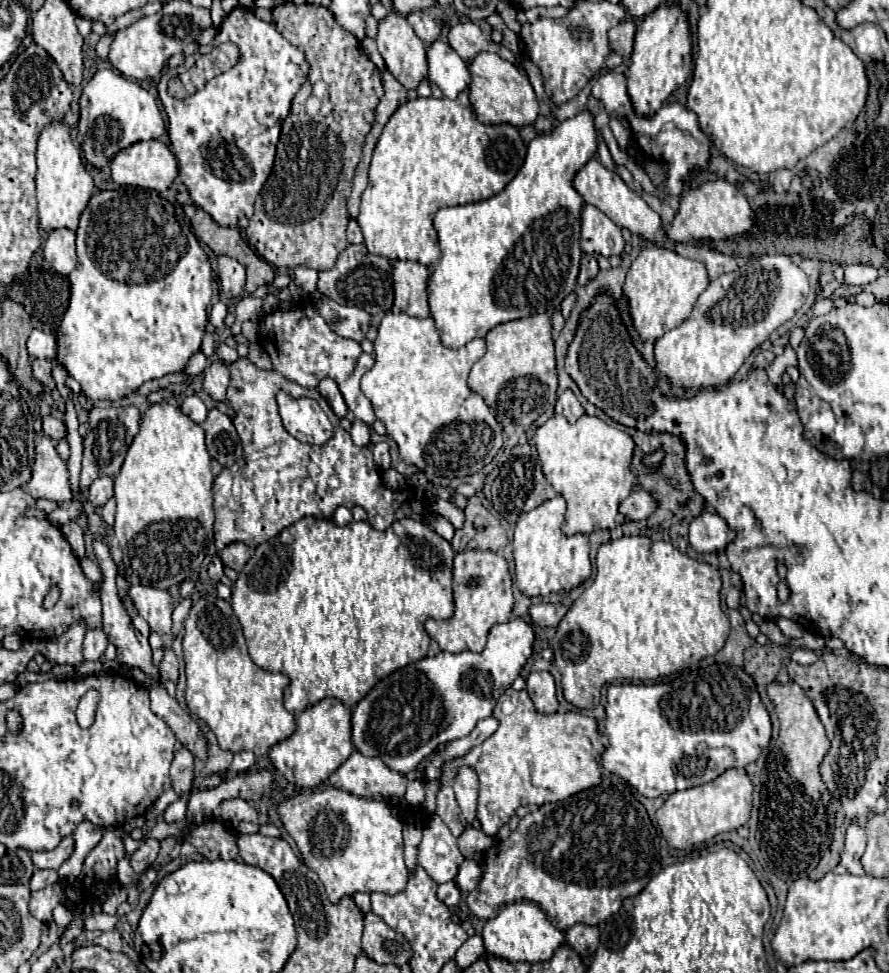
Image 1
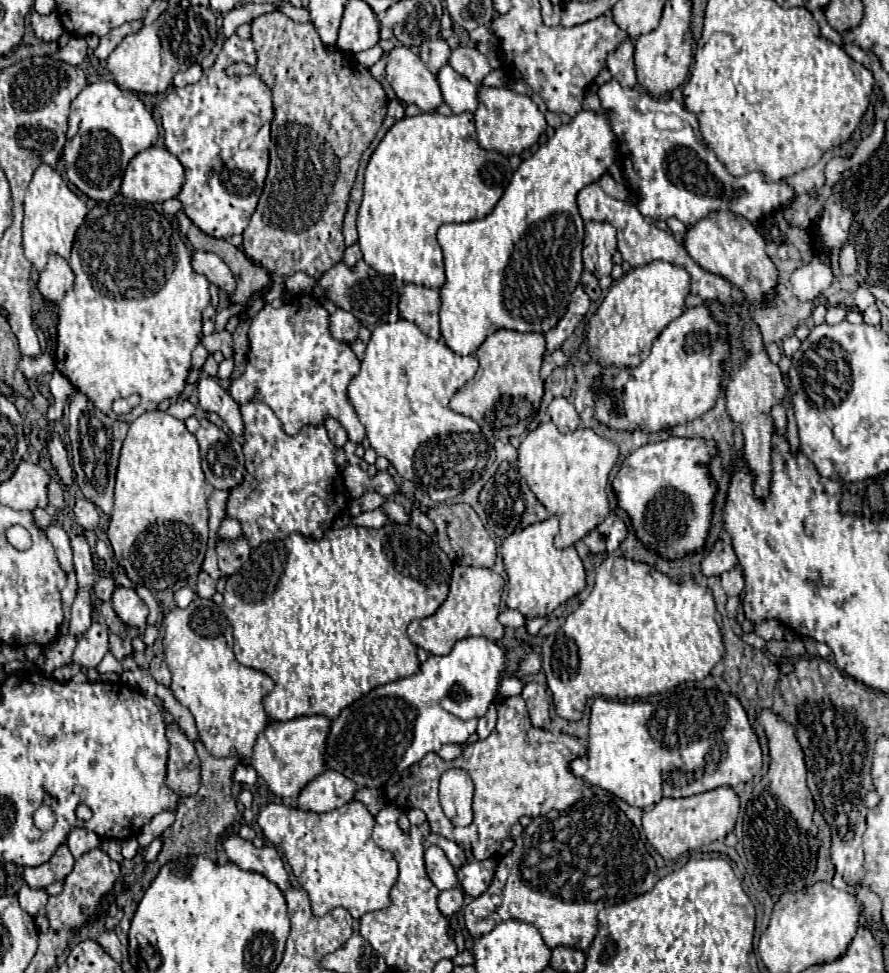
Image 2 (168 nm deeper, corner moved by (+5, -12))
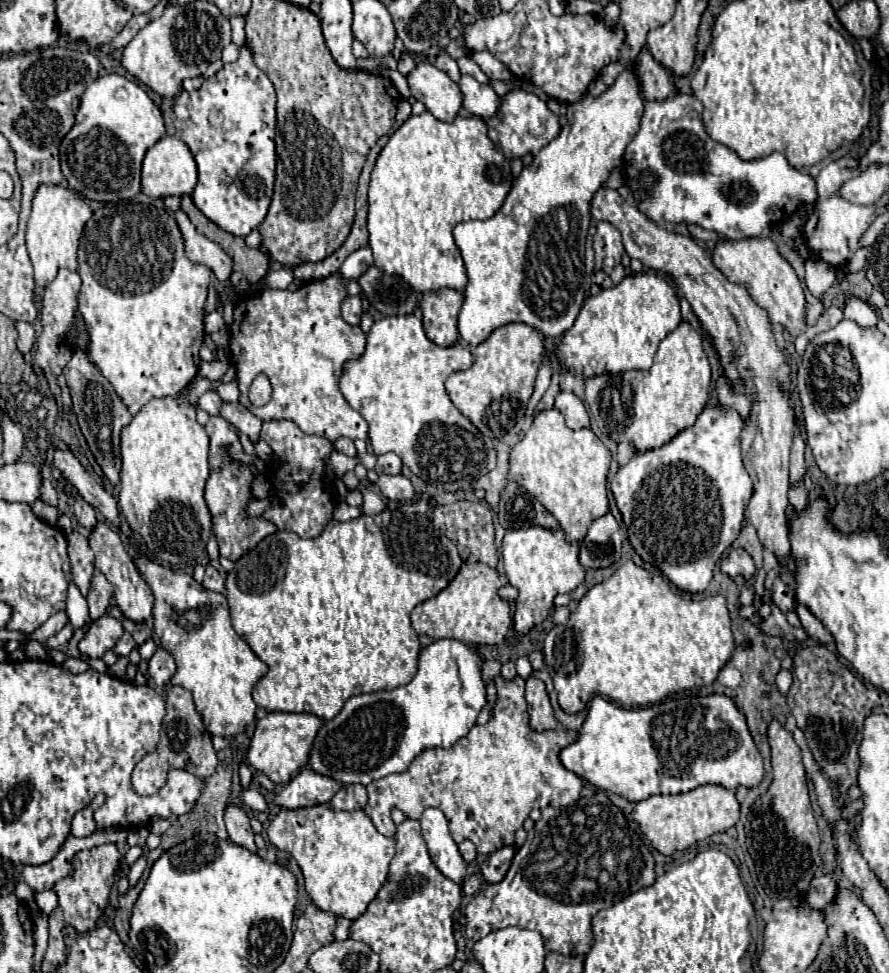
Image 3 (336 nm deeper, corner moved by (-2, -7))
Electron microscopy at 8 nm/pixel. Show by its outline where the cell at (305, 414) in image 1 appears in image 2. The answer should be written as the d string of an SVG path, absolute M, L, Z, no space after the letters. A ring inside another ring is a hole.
M298 296L290 304L284 304L280 308L272 308L270 304L266 304L250 322L250 330L248 330L250 350L248 350L246 372L232 382L230 396L238 404L246 404L250 400L264 402L282 420L284 432L290 436L296 436L304 424L320 426L330 416L342 424L342 428L346 430L352 442L360 444L366 438L364 426L360 424L346 396L348 382L360 372L360 360L356 358L348 342L340 342L330 334L328 322L330 322L330 314L326 312L326 308L308 296Z

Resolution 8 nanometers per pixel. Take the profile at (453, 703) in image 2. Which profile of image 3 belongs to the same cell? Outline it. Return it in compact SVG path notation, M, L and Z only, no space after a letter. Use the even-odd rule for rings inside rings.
M439 639L425 647L419 655L419 671L417 675L403 687L391 691L375 691L363 693L357 697L349 697L341 713L323 723L317 733L313 753L309 759L309 767L321 775L329 775L341 785L361 783L369 785L375 779L387 777L391 773L407 771L409 763L429 747L451 747L455 741L465 737L469 729L477 723L481 709L487 703L485 681L481 675L483 659L481 655L467 643L457 639Z

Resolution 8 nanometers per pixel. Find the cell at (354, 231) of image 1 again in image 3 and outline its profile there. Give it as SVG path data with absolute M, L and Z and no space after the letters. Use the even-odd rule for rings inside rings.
M361 247L357 251L353 251L341 265L339 269L339 277L343 277L345 281L357 279L361 273L365 273L369 267L373 265L373 253L371 247Z

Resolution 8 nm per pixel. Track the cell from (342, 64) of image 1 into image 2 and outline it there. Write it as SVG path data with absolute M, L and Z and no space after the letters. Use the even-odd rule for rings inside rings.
M270 12L252 20L252 42L256 46L258 62L252 72L260 76L272 90L274 120L270 144L270 172L258 208L244 230L244 254L270 274L292 276L306 272L320 278L344 256L342 220L348 206L348 196L356 178L358 162L374 140L386 116L388 98L378 80L372 78L368 68L360 66L352 54L328 48L322 44L312 22L300 24L282 12Z

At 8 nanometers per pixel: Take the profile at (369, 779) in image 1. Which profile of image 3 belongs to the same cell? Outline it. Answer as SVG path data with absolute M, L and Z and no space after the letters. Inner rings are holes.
M301 769L275 797L275 803L285 809L313 807L319 803L329 803L333 795L341 789L339 781L331 781L331 777L319 777L319 773L311 773L311 769Z

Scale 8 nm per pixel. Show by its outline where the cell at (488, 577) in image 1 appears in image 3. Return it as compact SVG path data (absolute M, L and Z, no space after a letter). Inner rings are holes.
M463 563L457 577L447 585L447 589L443 589L437 597L419 603L413 613L411 613L411 625L419 635L429 635L431 639L461 639L469 645L497 645L503 643L509 627L511 627L511 611L509 605L499 597L499 587L501 587L501 579L499 573L495 569L491 569L489 565L483 563Z

